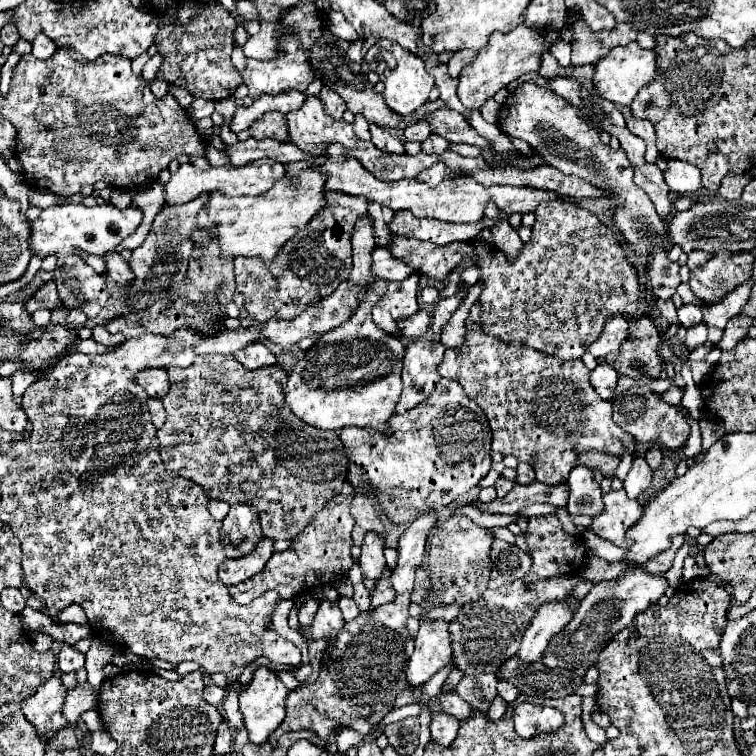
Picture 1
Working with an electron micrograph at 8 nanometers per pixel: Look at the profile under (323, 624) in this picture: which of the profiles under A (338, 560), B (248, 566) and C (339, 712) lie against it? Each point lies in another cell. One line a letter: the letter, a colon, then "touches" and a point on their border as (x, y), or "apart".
A: touches (317, 585)
B: apart
C: touches (337, 632)

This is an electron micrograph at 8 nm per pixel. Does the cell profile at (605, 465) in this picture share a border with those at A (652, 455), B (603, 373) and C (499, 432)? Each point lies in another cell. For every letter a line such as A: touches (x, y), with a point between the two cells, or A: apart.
A: apart
B: apart
C: touches (596, 451)

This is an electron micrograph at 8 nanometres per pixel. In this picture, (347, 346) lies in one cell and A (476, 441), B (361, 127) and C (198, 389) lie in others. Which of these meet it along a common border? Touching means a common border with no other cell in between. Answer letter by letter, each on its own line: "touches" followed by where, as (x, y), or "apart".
A: touches (371, 427)
B: apart
C: touches (297, 416)

